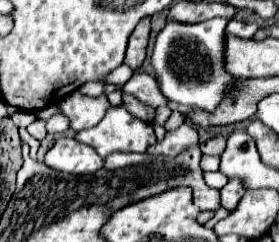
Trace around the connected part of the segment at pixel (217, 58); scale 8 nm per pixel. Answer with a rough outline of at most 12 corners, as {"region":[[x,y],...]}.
{"region":[[167,23],[151,63],[161,93],[213,111],[235,83],[225,25]]}

